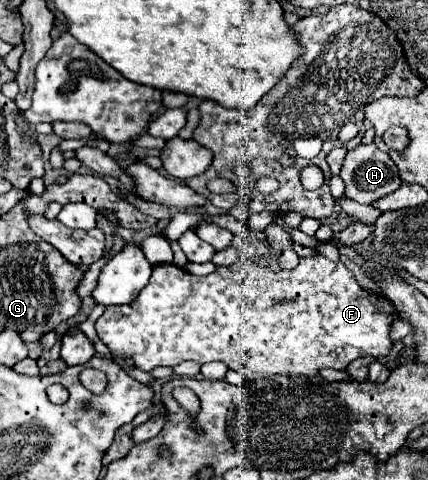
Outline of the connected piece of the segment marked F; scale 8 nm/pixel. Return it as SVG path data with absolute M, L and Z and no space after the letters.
M313 255L313 257L305 257L299 261L299 265L295 269L283 269L279 273L273 273L269 267L259 267L257 263L251 261L237 261L229 267L217 267L215 273L207 275L207 277L195 277L191 273L187 273L181 267L175 265L153 265L153 273L149 283L143 287L139 299L135 303L129 305L119 305L119 307L107 307L105 313L97 319L95 329L99 339L109 347L113 361L121 363L123 359L131 359L133 365L141 371L153 371L159 365L141 365L141 363L183 363L183 361L197 361L199 365L209 363L209 361L221 361L225 363L229 369L235 369L237 373L241 373L245 379L255 381L255 379L263 379L263 377L273 377L273 375L299 375L299 377L317 377L321 373L321 369L325 367L333 367L333 369L341 369L345 371L349 367L351 361L359 359L359 357L385 357L389 355L391 349L391 339L387 339L389 335L389 325L393 321L393 303L378 293L369 293L365 289L361 289L355 276L343 263L333 263L329 259L325 259L323 255Z

